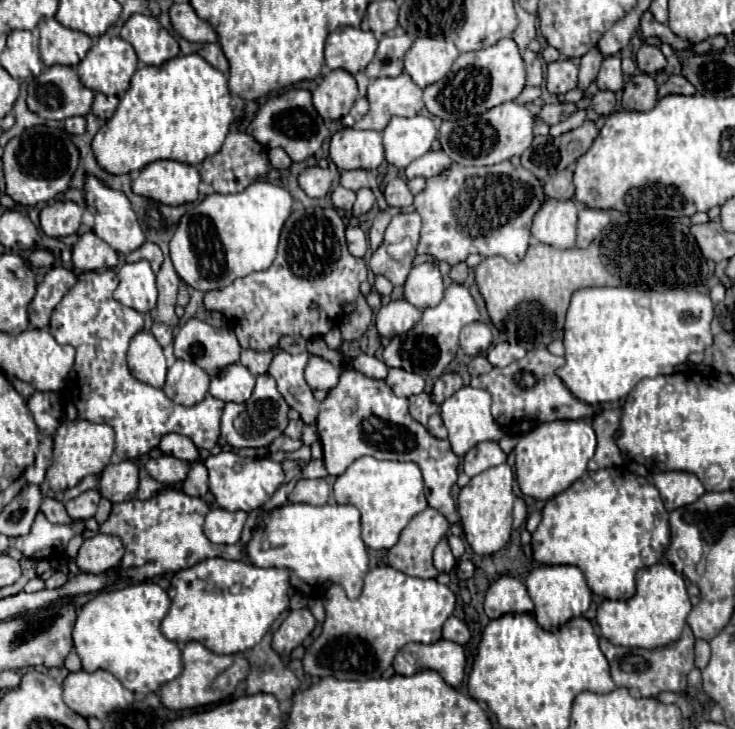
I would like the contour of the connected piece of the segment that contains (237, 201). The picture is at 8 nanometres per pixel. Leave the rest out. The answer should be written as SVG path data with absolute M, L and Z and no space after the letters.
M258 179L240 194L210 194L198 206L192 206L176 226L176 232L170 240L170 256L178 276L192 288L208 292L232 284L240 276L266 270L276 258L278 236L282 224L290 216L294 198L286 188L280 188L267 180Z

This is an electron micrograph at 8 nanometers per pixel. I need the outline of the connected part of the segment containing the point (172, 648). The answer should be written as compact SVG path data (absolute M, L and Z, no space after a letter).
M140 582L126 588L104 590L86 602L72 632L74 648L82 660L82 668L94 672L98 668L112 672L124 688L150 694L162 684L174 680L182 672L182 652L176 642L160 632L160 622L168 614L170 598L154 582Z

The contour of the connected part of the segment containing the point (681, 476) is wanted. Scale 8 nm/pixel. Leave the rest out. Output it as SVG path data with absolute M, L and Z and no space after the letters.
M660 472L652 474L652 482L658 488L668 512L696 502L706 490L702 482L688 472Z

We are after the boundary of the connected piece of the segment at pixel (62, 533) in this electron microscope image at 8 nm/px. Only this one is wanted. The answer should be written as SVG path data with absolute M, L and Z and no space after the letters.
M40 512L32 524L28 536L14 538L14 546L30 560L58 560L64 556L66 546L72 536L84 532L84 522L76 520L72 524L52 524Z

